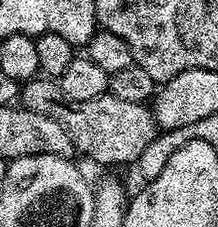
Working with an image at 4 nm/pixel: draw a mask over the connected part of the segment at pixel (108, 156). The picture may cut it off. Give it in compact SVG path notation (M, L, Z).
M47 77L28 80L20 88L19 106L30 109L30 113L42 113L50 121L58 121L70 141L74 141L77 152L96 163L135 164L138 157L146 150L146 145L154 141L158 134L156 119L148 103L122 101L113 95L94 97L90 101L70 101L62 93L59 82Z

